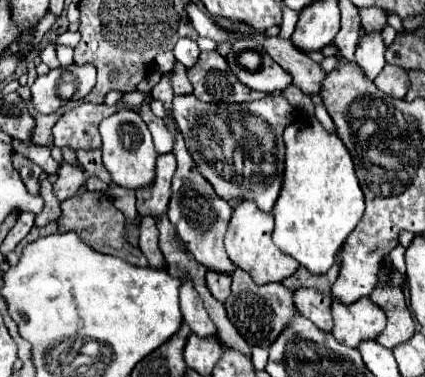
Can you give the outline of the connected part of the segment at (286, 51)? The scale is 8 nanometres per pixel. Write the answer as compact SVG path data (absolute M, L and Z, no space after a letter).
M262 34L254 36L266 52L294 78L292 84L298 86L308 96L318 96L322 90L322 80L326 78L326 72L316 64L310 56L302 54L298 48L292 46L290 40L280 38L264 38Z

